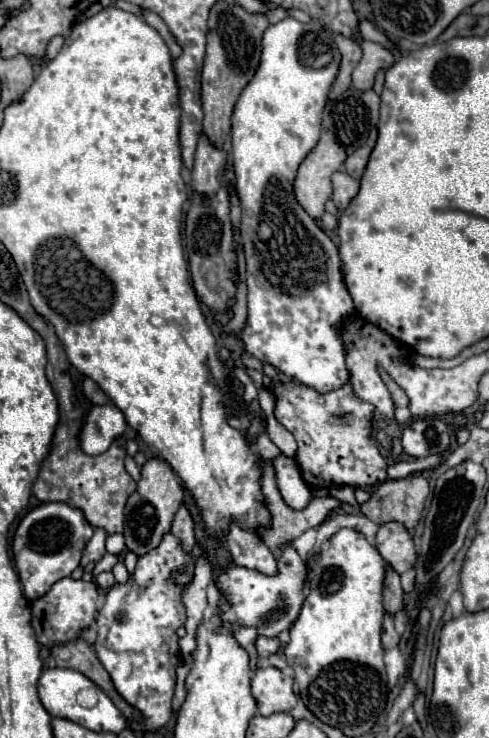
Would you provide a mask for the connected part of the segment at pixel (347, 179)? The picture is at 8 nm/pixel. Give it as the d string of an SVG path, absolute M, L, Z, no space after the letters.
M337 171L337 175L333 175L333 203L339 207L339 211L343 211L357 193L359 193L357 179L347 175L345 171Z

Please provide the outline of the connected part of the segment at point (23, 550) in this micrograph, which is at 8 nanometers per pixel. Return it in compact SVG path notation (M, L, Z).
M43 503L29 511L21 519L13 537L15 567L23 583L25 597L29 601L35 601L43 597L59 579L69 577L79 567L81 551L91 535L93 527L89 527L81 511L69 507L67 503Z

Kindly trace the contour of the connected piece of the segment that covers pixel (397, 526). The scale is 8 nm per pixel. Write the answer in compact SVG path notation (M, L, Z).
M385 523L377 531L375 547L379 555L401 575L415 565L415 547L409 531L401 523Z

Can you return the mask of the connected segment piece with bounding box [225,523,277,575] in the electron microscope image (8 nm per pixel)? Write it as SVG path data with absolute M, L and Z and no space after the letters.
M235 523L227 531L225 549L231 553L235 565L259 571L263 575L277 575L277 559L261 537L251 531L241 531Z

